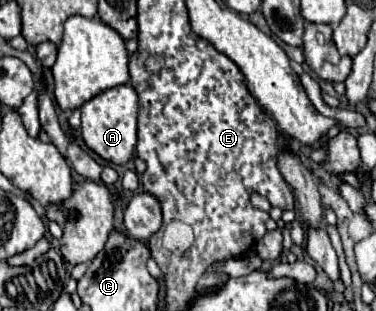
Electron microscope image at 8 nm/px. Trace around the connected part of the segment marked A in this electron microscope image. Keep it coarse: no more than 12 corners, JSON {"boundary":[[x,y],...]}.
{"boundary":[[131,84],[81,106],[85,144],[127,164],[137,144]]}

